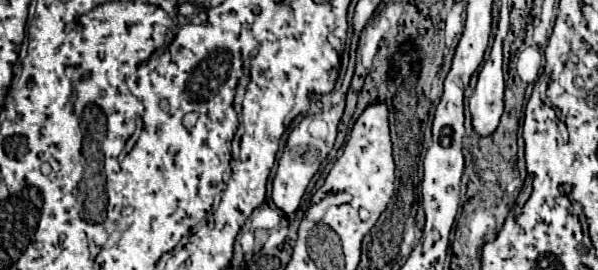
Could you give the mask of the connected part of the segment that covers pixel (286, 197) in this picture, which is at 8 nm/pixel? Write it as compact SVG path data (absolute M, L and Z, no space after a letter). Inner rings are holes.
M343 103L329 109L329 111L323 111L321 115L307 115L303 117L303 121L289 133L289 141L285 145L285 151L283 151L283 157L279 159L279 167L277 167L277 175L273 179L273 203L285 213L285 215L293 215L301 203L301 197L311 181L311 177L317 173L319 165L325 161L327 153L333 149L333 143L335 143L335 135L337 135L337 125L339 125L339 119L343 115ZM319 117L319 119L325 119L327 127L329 127L329 135L325 139L315 139L311 133L309 133L309 125L311 121Z

